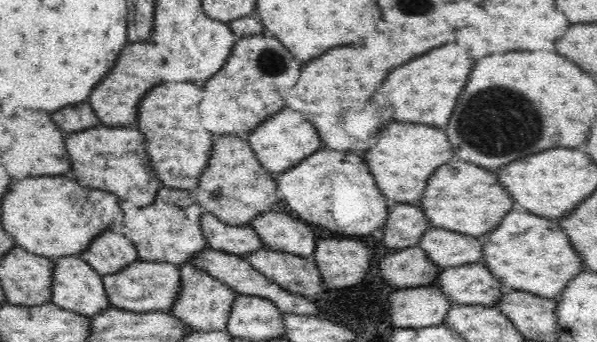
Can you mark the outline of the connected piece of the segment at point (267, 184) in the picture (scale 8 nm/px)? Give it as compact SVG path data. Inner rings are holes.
M237 135L215 136L206 171L198 187L191 191L192 202L229 225L247 226L257 215L275 209L279 201L275 177L261 166L246 139Z

